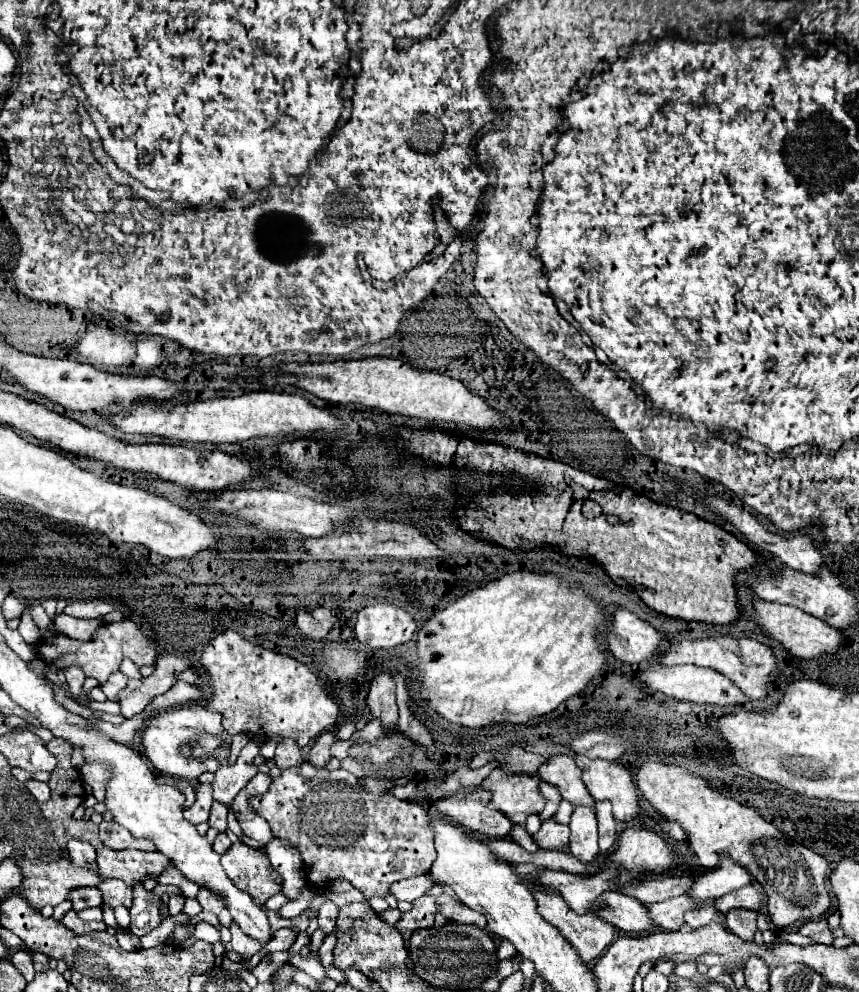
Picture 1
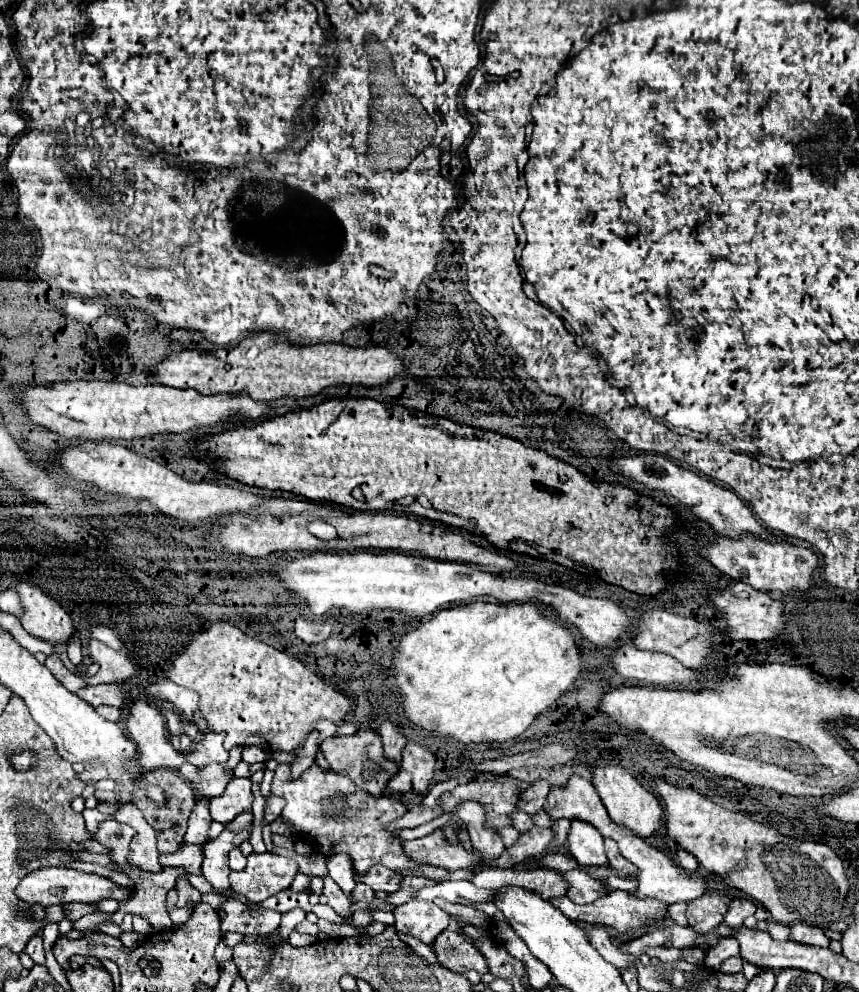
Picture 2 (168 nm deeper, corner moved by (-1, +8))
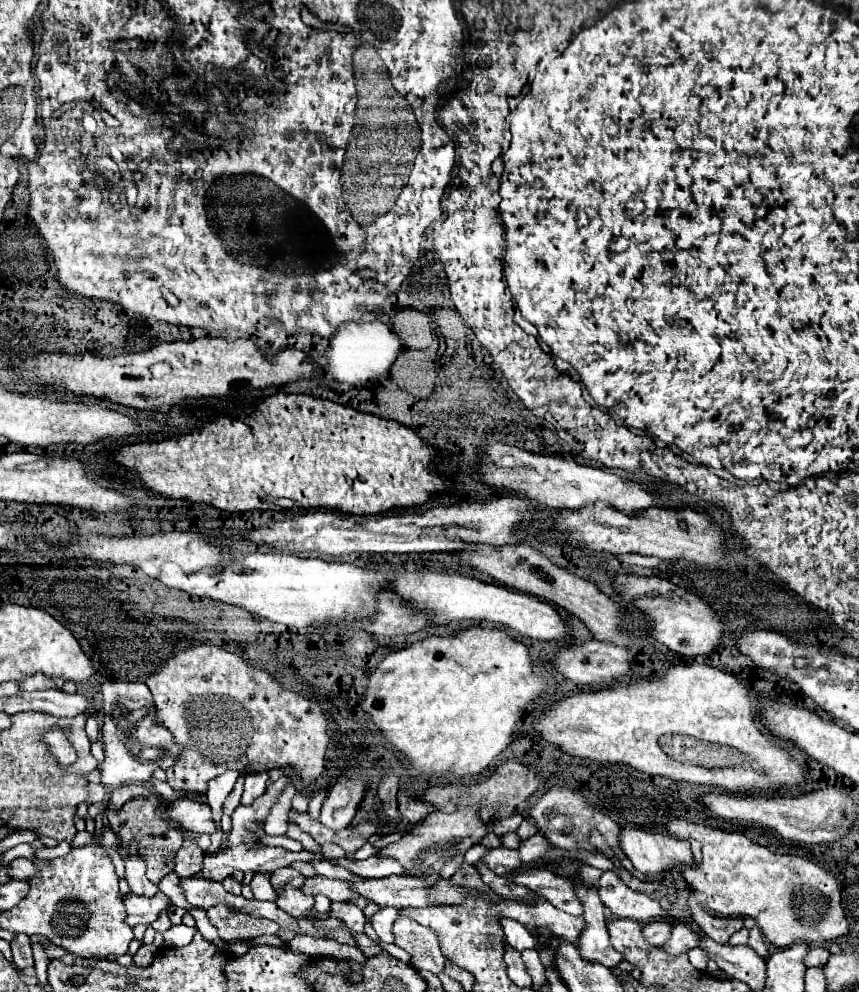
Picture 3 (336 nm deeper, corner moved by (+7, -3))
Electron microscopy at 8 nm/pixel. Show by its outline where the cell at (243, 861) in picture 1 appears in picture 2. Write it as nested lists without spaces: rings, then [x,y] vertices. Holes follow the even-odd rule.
[[[251,852],[247,860],[247,868],[241,872],[231,872],[229,882],[231,890],[243,894],[249,902],[263,902],[269,896],[287,890],[299,870],[295,860],[273,852]]]

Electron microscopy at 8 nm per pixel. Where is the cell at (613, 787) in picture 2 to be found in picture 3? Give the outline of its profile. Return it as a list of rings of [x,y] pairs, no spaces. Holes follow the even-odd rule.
[[[633,827],[623,829],[623,851],[633,867],[649,879],[659,879],[665,871],[677,865],[693,863],[689,841]]]

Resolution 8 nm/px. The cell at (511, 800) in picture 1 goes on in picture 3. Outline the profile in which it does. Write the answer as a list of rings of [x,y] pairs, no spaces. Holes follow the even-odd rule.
[[[459,807],[455,813],[433,811],[421,825],[415,825],[397,843],[387,845],[377,853],[377,857],[393,857],[403,865],[403,875],[423,877],[427,887],[437,883],[437,879],[449,879],[455,875],[463,863],[463,855],[469,847],[479,843],[487,835],[485,823],[479,819],[477,807]]]

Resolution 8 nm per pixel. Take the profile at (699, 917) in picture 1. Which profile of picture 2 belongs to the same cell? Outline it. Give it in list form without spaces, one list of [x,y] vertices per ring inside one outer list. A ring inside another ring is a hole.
[[[677,902],[677,904],[671,904],[671,906],[669,906],[669,916],[671,916],[671,918],[673,918],[673,922],[675,922],[675,924],[679,924],[679,926],[687,926],[685,908],[687,908],[687,904],[685,904],[685,902]]]

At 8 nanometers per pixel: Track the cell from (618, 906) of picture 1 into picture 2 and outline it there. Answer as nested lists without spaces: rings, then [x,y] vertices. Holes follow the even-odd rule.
[[[571,870],[571,872],[563,874],[563,876],[569,882],[567,896],[575,904],[593,904],[593,900],[599,900],[601,896],[609,894],[607,886],[603,886],[599,880],[583,874],[581,870]]]

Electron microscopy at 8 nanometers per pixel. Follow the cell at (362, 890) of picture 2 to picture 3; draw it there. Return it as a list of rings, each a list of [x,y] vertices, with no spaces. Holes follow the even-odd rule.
[[[339,901],[331,903],[331,907],[333,907],[333,909],[331,909],[331,917],[343,919],[345,925],[347,925],[353,933],[363,933],[363,927],[365,927],[367,919],[365,919],[365,915],[363,915],[363,911],[361,911],[359,907],[349,905],[349,903],[339,903]]]

